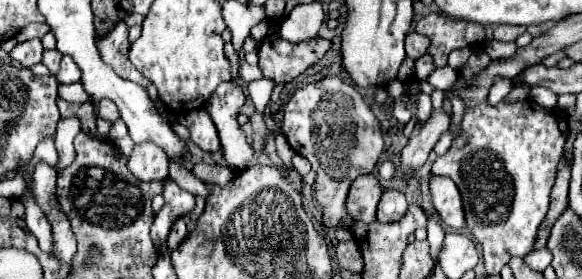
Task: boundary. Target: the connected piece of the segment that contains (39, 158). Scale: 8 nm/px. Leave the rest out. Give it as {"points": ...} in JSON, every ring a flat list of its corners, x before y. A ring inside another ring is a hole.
{"points":[[46,138,44,142,40,142,40,146,36,148,34,152,34,158,28,162,26,170,28,174,34,173,34,168,40,164,40,162,46,162,50,168,56,168,58,164,58,152,54,148,54,138]]}

